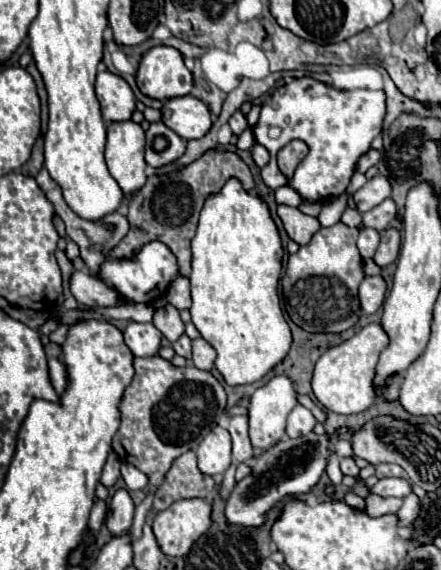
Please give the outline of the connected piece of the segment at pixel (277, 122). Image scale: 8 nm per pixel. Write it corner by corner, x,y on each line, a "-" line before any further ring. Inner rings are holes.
295,78
285,86
273,90
271,100
261,106
259,122
253,126
255,140
271,154
267,166
261,168
263,182
277,190
291,184
303,200
323,200
345,192
359,158
371,150
371,142
383,130
385,118
385,92
383,90
337,90
315,78
-
269,128
281,128
277,138
269,136
-
293,138
309,146
309,154
299,162
295,176
287,180
277,166
277,152

